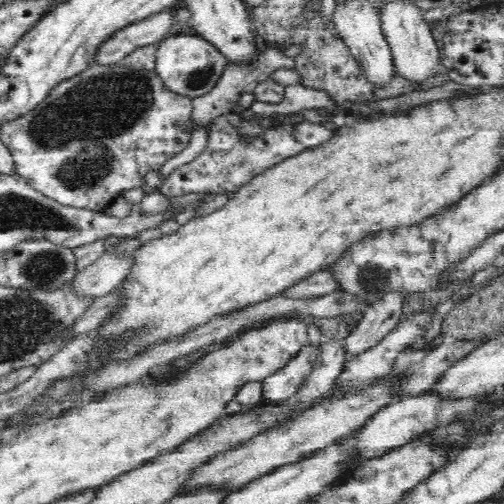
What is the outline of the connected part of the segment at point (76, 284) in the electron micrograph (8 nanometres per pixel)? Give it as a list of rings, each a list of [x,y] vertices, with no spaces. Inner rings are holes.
[[[110,249],[94,264],[79,270],[71,281],[71,294],[76,298],[102,298],[121,285],[133,257]]]

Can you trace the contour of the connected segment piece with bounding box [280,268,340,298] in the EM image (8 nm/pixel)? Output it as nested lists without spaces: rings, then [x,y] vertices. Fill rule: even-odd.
[[[326,268],[323,271],[316,272],[312,276],[308,278],[304,278],[304,280],[300,280],[298,284],[294,284],[292,288],[288,288],[284,294],[280,294],[280,296],[284,295],[284,297],[294,297],[294,298],[308,298],[308,297],[317,297],[324,296],[328,293],[338,291],[340,289],[340,279],[338,279],[338,275],[334,273],[334,271]]]

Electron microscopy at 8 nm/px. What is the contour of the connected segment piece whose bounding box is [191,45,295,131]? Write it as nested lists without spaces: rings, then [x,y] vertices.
[[[274,46],[268,50],[261,50],[260,54],[246,65],[230,63],[218,78],[216,86],[208,94],[193,99],[193,110],[191,122],[194,123],[192,131],[200,126],[208,126],[215,118],[232,113],[234,106],[239,104],[240,96],[245,93],[253,93],[256,86],[261,82],[269,80],[269,77],[280,68],[294,69],[295,57],[286,55],[284,46]]]

